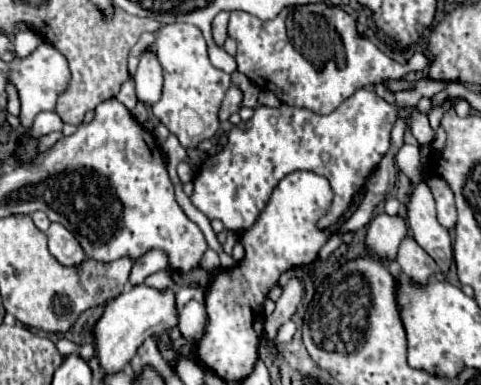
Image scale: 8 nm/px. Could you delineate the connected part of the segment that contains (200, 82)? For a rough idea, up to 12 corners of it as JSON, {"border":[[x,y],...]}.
{"border":[[163,25],[153,115],[185,149],[213,139],[231,85],[201,29]]}

